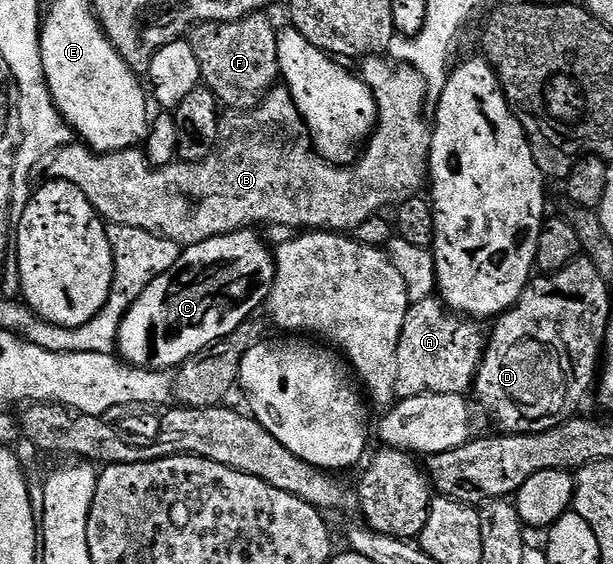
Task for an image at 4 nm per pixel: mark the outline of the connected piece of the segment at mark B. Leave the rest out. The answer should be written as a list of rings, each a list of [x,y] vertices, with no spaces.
[[[369,57],[363,60],[362,67],[364,84],[376,98],[378,117],[376,130],[367,140],[362,154],[351,165],[330,163],[314,153],[313,140],[287,87],[276,85],[259,107],[248,111],[229,110],[220,115],[220,138],[201,163],[177,161],[165,167],[153,167],[140,147],[101,153],[76,141],[52,156],[47,164],[49,176],[78,188],[105,224],[117,223],[130,225],[134,229],[146,229],[146,233],[161,235],[181,245],[201,243],[216,235],[229,235],[232,231],[256,225],[252,223],[325,229],[335,233],[351,232],[368,218],[379,216],[384,211],[383,207],[391,208],[423,192],[420,190],[423,187],[425,190],[430,179],[428,158],[432,148],[432,127],[429,120],[428,123],[424,120],[424,99],[429,98],[424,78],[415,68],[397,65],[384,57]]]

